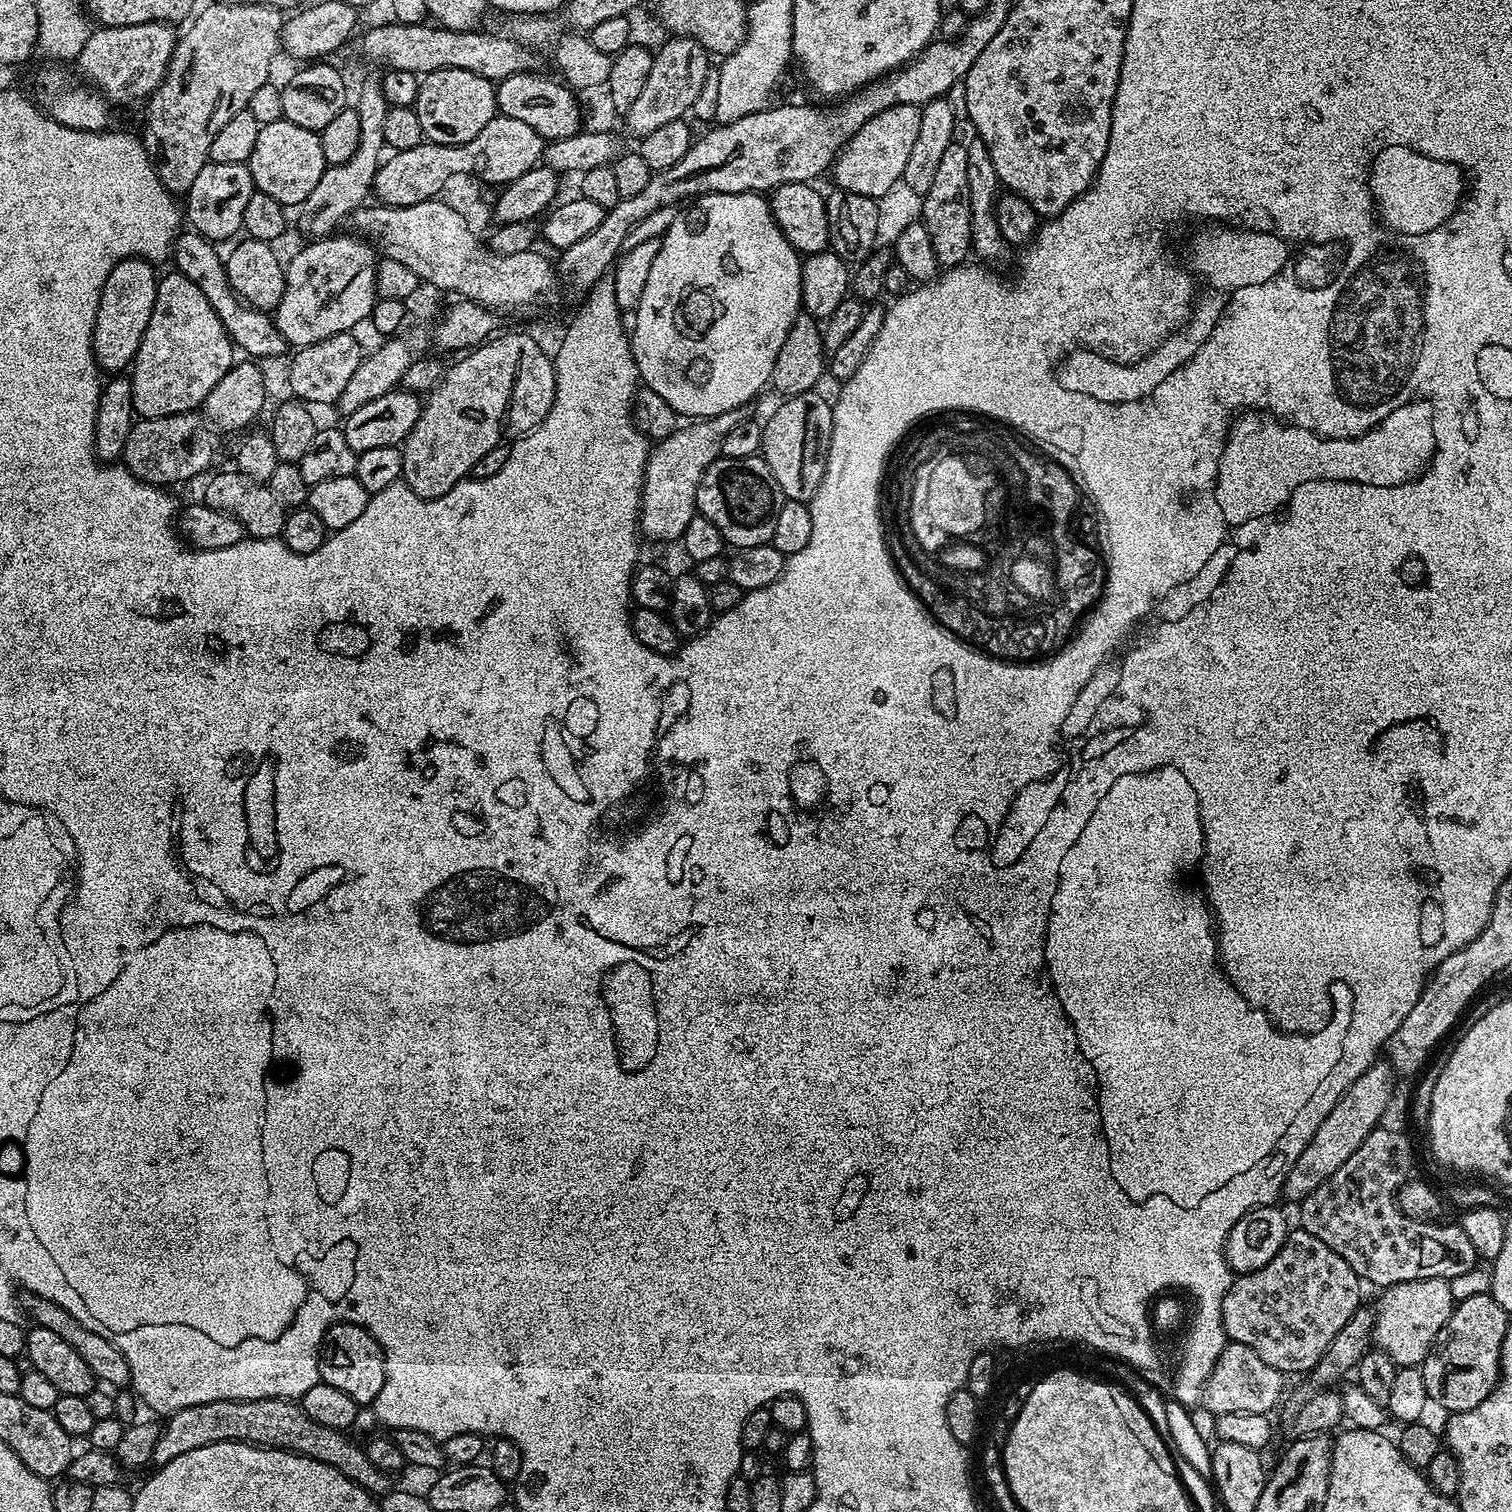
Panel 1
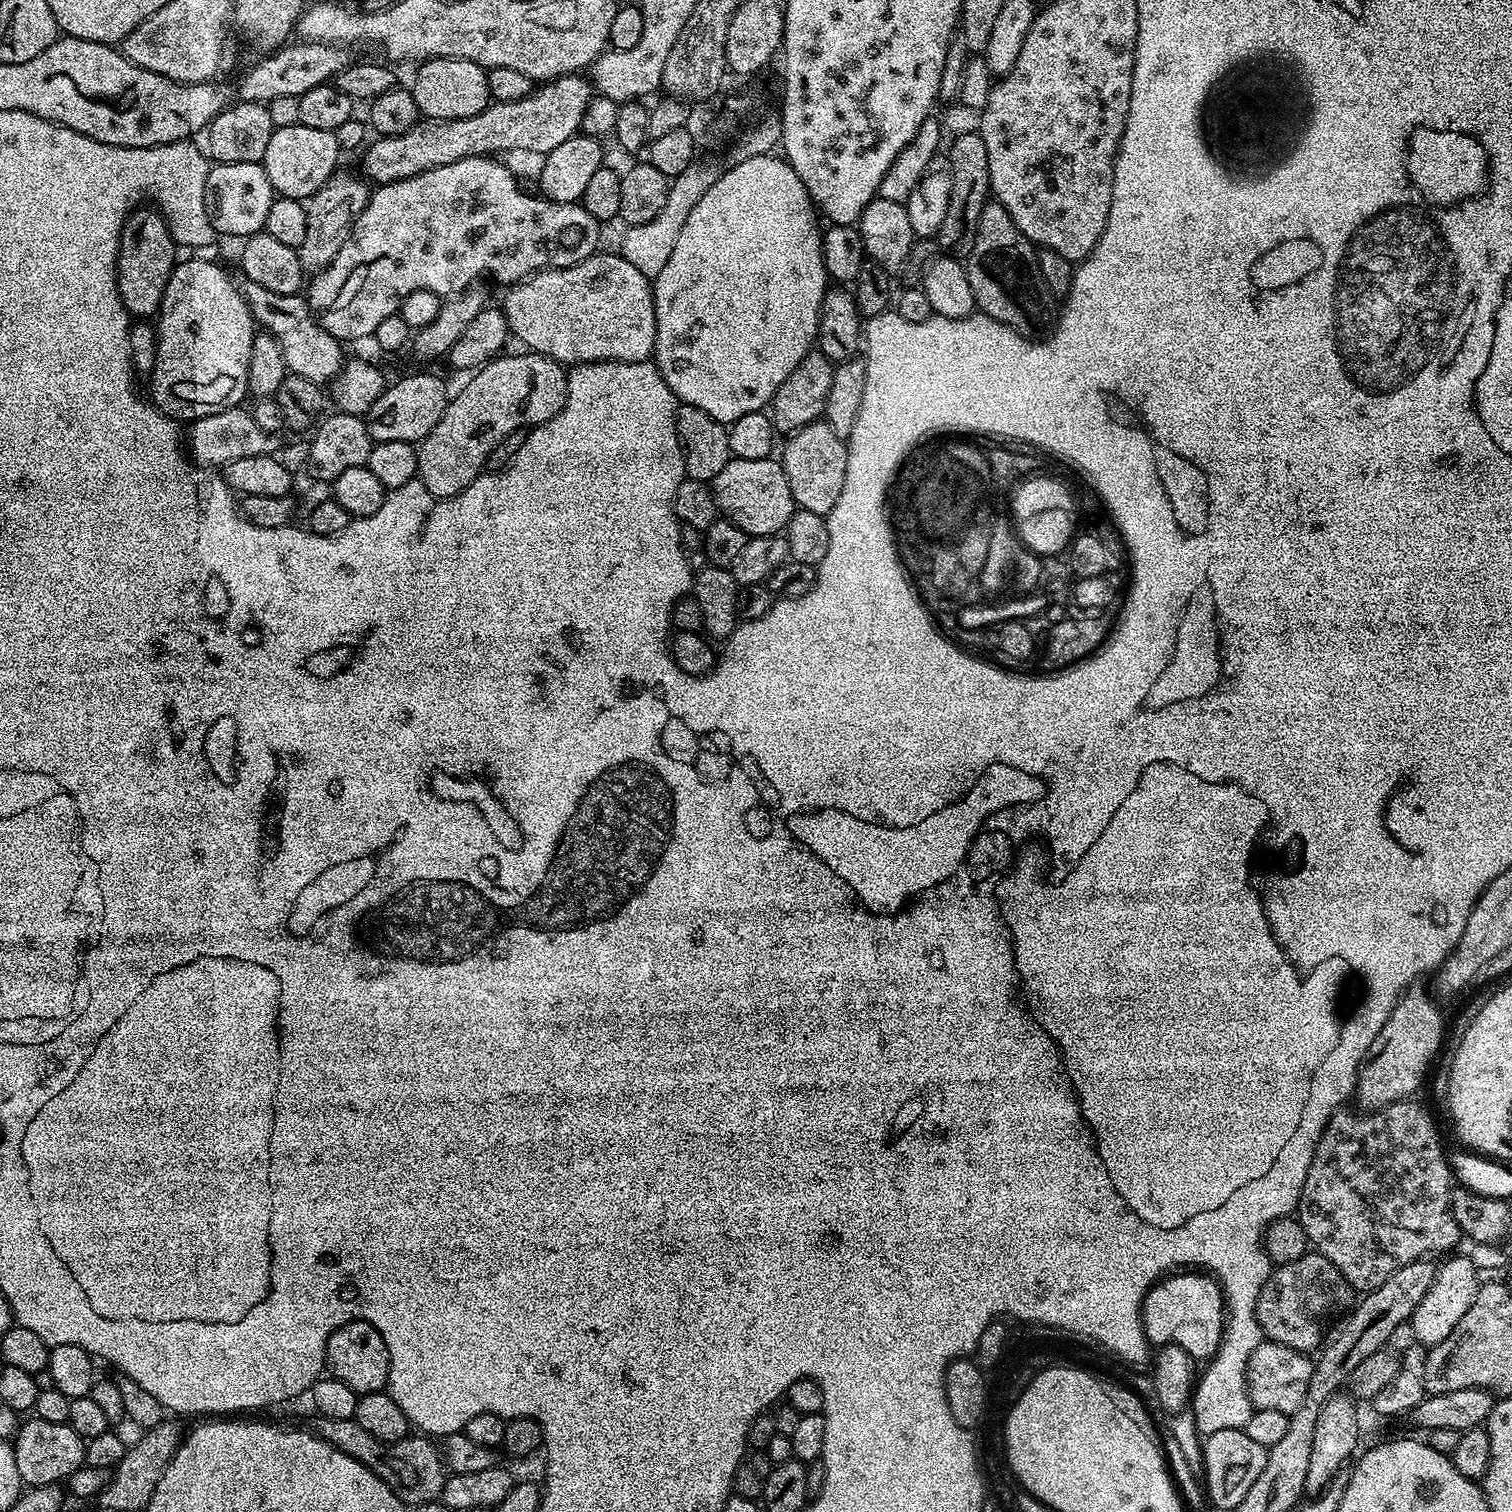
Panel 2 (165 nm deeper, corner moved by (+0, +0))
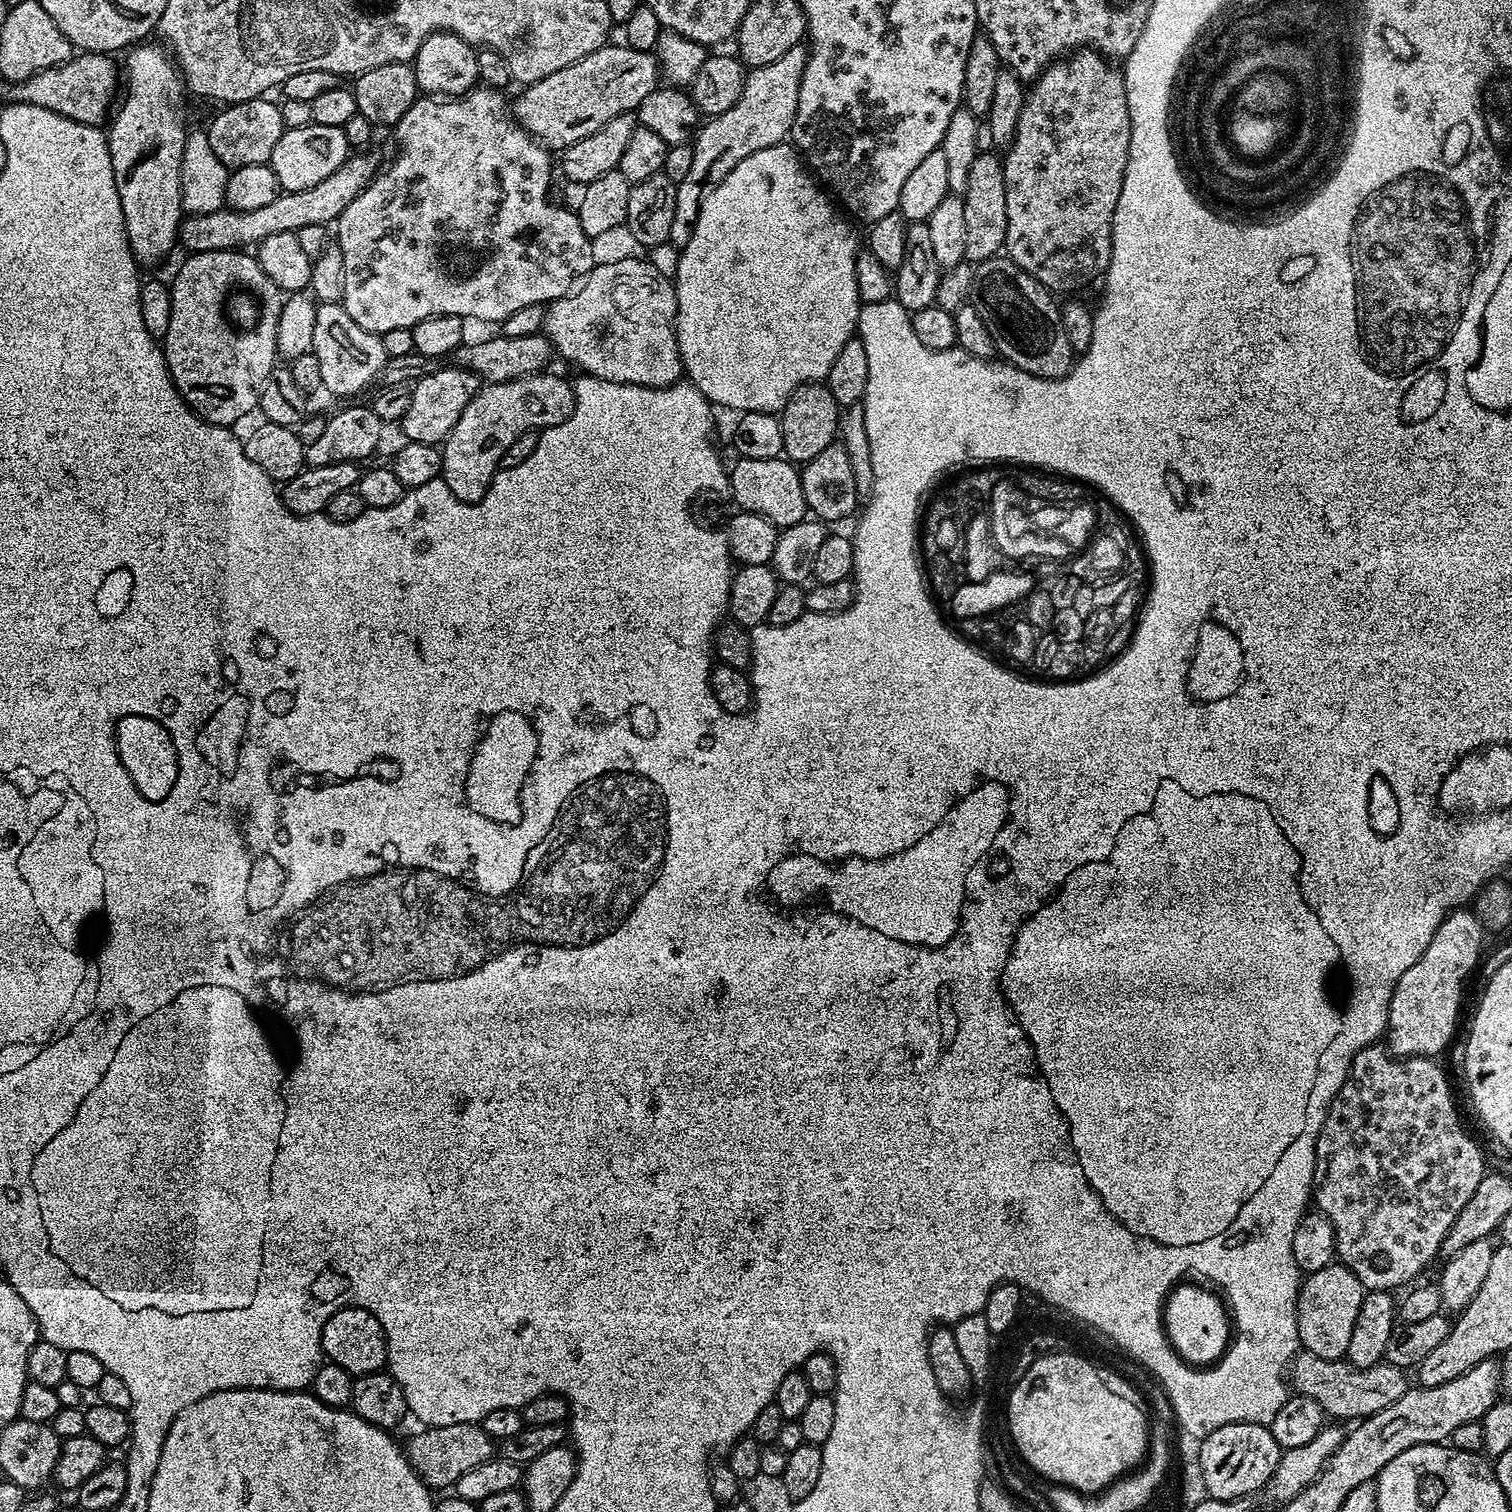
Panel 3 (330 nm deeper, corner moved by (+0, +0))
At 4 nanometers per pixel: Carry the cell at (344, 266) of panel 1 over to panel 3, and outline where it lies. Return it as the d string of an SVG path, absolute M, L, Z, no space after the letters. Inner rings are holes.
M477 86L466 95L455 98L418 98L394 126L396 144L400 147L396 157L389 164L387 161L386 167L376 173L376 177L364 187L362 194L358 194L358 198L354 198L354 202L350 202L346 210L342 210L340 219L335 221L334 236L346 262L346 290L342 303L346 314L350 314L350 318L354 318L354 322L358 322L362 330L383 334L386 330L412 329L418 322L435 316L462 316L468 322L503 322L510 318L510 314L522 310L522 306L547 305L551 301L562 299L573 291L577 282L583 281L592 271L593 241L582 230L579 215L575 211L567 212L548 201L552 168L554 172L554 160L548 157L551 156L549 149L516 123L510 115L509 101L504 101L504 95L503 91Z

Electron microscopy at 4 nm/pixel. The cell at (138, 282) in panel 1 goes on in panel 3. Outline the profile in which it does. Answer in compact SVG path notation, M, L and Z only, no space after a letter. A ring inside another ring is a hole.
M141 42L127 53L128 56L128 72L126 68L126 84L128 80L128 93L115 105L114 111L110 116L110 123L106 128L106 139L108 142L108 153L112 159L112 173L114 174L114 182L118 190L118 198L120 199L120 209L124 215L124 229L126 230L126 238L128 239L128 248L132 251L132 257L135 258L137 265L144 264L160 264L172 252L172 247L177 247L178 237L180 235L180 225L182 217L186 212L184 203L184 191L182 190L182 162L184 161L184 144L188 140L189 129L184 129L184 116L180 113L180 107L184 104L184 96L186 97L186 85L183 76L180 75L180 69L173 57L159 43Z

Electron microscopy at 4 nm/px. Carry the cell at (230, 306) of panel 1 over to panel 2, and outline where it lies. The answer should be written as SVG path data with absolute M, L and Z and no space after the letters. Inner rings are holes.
M244 280L242 284L244 301L250 308L253 320L263 331L269 332L278 342L282 350L284 365L289 373L302 378L310 378L310 382L321 386L335 380L336 375L346 363L345 345L335 340L321 324L316 321L308 308L308 301L303 295L274 294L274 290L266 290L266 286L258 286L258 282Z

